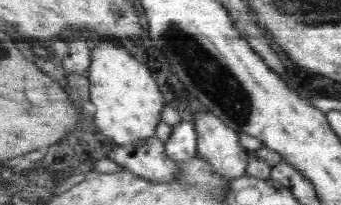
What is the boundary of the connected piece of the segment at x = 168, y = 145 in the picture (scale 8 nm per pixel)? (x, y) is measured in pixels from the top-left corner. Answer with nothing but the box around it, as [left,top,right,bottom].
[164,121,197,163]

